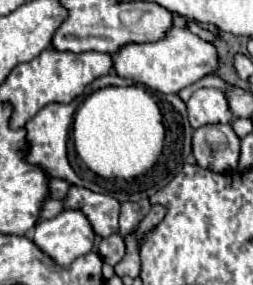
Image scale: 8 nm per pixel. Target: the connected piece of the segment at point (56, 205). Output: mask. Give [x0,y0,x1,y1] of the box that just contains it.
[38,199,62,223]

